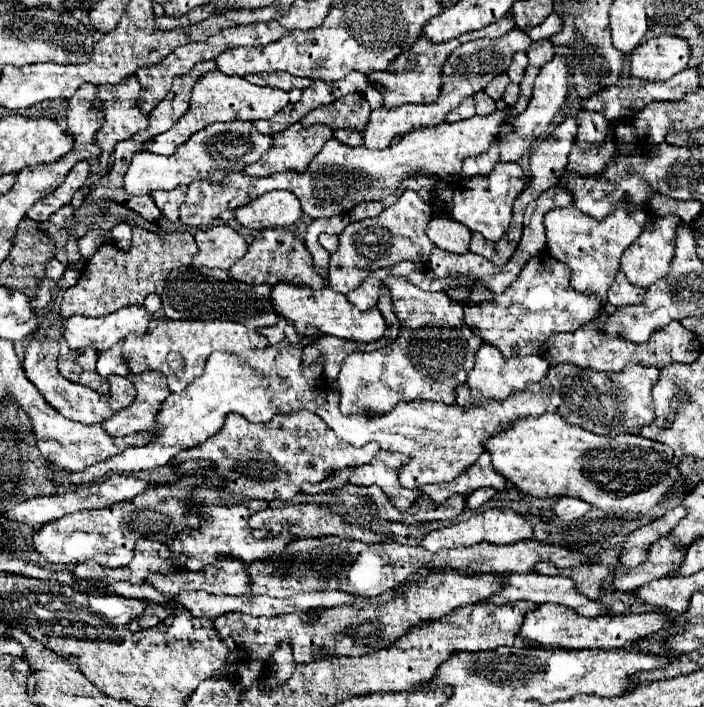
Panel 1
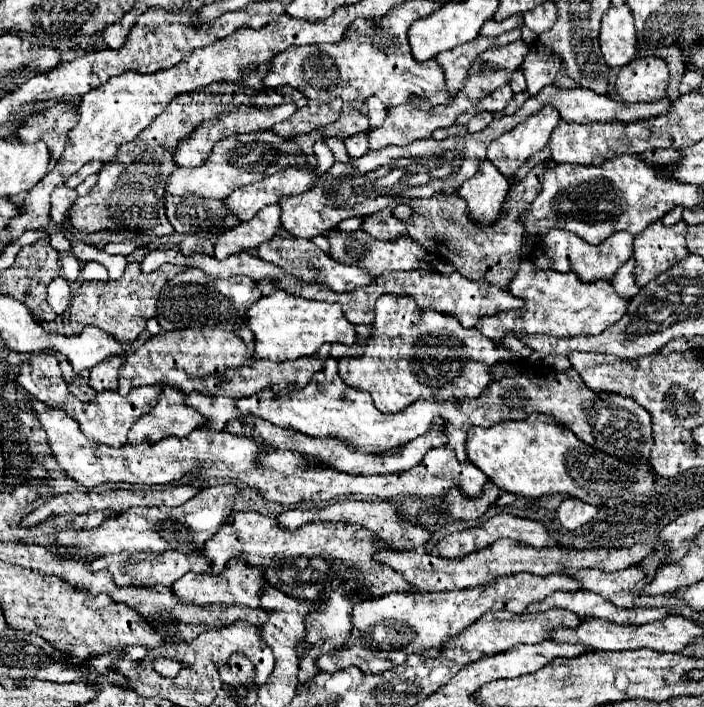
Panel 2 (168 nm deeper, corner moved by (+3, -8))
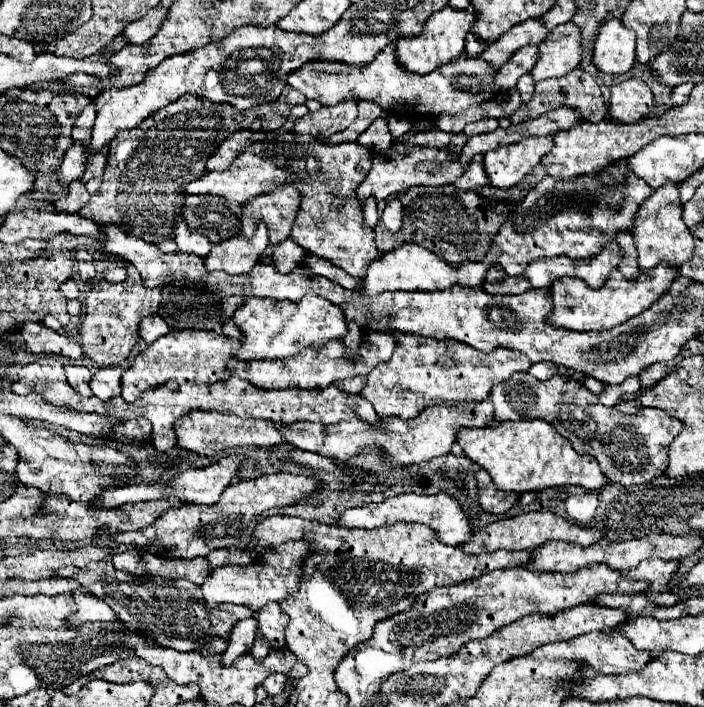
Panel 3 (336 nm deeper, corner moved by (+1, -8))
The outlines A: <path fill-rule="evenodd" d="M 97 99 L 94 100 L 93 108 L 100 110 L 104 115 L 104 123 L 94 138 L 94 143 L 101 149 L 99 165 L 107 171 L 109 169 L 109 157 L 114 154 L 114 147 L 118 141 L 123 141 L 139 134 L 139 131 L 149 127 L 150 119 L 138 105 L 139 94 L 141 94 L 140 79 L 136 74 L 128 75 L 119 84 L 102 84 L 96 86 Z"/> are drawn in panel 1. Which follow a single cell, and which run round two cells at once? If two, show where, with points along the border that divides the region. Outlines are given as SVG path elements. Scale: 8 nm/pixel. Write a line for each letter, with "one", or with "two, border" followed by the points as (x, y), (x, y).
A: one

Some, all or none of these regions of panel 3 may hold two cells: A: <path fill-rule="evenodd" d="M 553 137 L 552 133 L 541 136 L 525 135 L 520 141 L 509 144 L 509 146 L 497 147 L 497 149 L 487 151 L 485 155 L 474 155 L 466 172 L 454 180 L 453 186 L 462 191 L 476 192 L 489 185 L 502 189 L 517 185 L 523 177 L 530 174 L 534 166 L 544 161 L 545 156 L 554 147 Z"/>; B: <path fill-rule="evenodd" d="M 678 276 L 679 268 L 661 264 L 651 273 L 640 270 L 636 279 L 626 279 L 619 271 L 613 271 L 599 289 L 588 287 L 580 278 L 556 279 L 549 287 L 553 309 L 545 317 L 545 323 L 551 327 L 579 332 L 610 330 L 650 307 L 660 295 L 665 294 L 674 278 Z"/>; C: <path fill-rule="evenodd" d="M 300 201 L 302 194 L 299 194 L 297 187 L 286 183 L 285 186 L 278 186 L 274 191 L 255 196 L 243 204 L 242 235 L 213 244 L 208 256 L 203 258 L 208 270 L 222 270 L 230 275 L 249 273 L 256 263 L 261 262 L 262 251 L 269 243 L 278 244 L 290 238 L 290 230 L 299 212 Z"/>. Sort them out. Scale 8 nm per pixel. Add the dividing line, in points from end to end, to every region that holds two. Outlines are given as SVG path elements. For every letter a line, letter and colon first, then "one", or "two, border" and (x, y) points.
A: two, border (483, 155), (482, 165), (485, 169), (486, 177), (491, 184)
B: one
C: two, border (242, 235), (251, 235), (259, 224), (263, 224), (266, 227), (271, 242)

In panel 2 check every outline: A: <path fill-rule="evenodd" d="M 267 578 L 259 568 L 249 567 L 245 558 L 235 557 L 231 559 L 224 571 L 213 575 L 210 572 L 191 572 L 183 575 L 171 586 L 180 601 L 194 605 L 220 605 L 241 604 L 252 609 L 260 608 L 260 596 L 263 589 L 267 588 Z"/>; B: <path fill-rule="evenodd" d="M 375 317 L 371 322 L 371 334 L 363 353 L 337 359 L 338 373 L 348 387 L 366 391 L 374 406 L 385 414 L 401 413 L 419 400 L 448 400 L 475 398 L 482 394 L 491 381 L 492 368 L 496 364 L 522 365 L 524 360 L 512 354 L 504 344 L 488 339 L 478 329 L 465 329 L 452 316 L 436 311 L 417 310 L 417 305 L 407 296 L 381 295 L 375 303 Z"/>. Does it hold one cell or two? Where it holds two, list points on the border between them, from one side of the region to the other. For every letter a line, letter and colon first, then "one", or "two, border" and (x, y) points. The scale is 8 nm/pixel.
A: one
B: one

